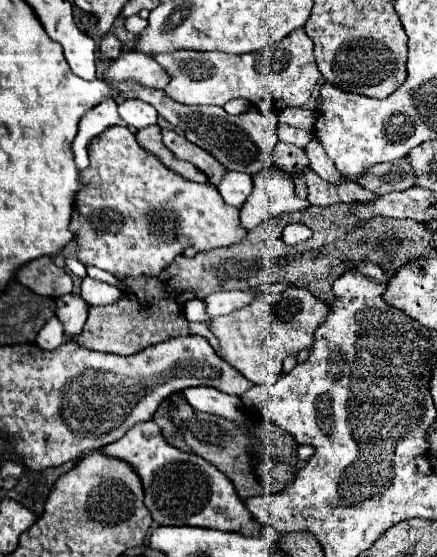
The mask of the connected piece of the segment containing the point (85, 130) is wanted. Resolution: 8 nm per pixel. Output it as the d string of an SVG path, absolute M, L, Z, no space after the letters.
M103 99L79 119L79 131L77 137L73 139L75 163L79 169L85 169L89 165L87 143L91 141L91 137L99 135L101 131L105 131L105 127L111 125L125 125L125 121L117 113L117 103L113 99Z

